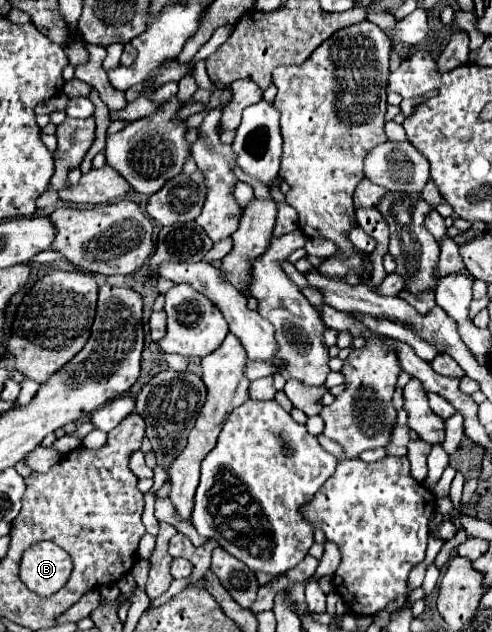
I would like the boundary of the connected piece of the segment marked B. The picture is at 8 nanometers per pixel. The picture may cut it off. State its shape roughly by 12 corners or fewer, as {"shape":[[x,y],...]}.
{"shape":[[49,541],[29,547],[21,581],[39,597],[59,591],[69,553]]}

